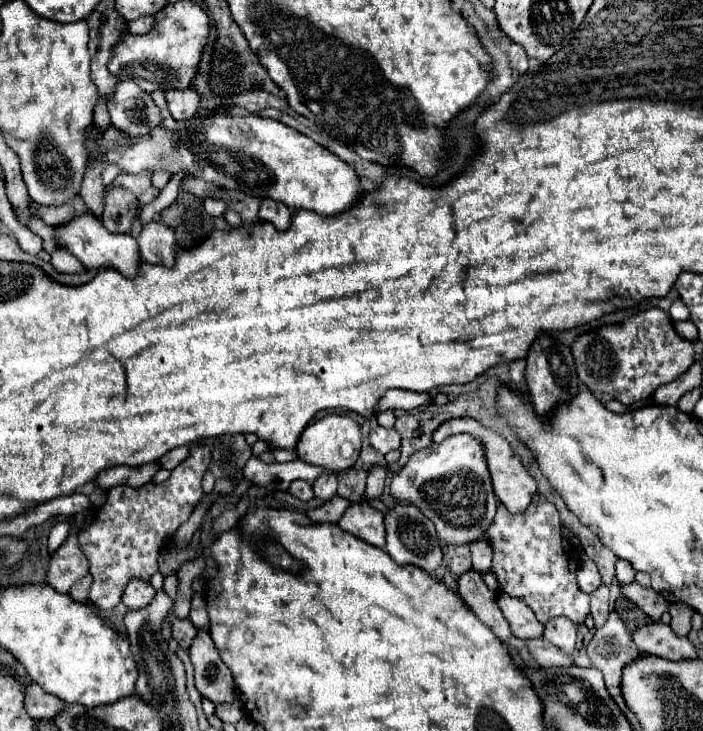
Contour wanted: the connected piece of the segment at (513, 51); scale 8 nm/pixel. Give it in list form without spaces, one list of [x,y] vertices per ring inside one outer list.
[[[509,43],[507,55],[509,55],[509,63],[511,63],[513,69],[517,69],[519,73],[525,73],[525,71],[527,71],[529,57],[525,55],[525,49],[523,49],[519,43]]]

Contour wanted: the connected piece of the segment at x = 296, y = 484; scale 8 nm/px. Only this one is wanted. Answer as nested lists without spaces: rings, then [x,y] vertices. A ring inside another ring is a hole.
[[[293,481],[289,487],[289,493],[301,501],[313,499],[313,489],[311,489],[311,483],[307,483],[307,481]]]

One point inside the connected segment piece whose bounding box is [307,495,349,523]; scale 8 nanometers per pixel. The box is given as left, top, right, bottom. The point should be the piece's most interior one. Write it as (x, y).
(330, 512)

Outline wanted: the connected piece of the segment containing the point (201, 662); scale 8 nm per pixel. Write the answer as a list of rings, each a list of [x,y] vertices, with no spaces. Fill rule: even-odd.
[[[205,629],[197,631],[197,637],[189,647],[189,657],[195,667],[195,687],[203,697],[211,699],[213,703],[237,701],[237,691],[231,671],[221,661]]]

